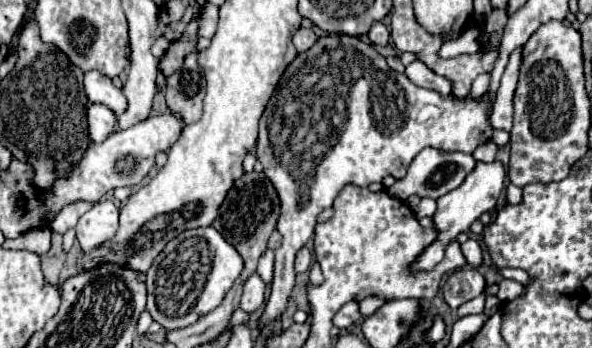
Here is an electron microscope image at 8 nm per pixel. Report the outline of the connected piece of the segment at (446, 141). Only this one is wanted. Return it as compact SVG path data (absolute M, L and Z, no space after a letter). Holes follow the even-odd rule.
M325 35L325 37L319 37L317 43L305 51L305 53L299 53L295 57L295 61L287 67L287 71L283 73L261 121L259 121L259 139L257 139L257 159L261 161L263 165L263 173L271 179L271 183L275 185L277 193L279 193L279 199L281 199L281 217L279 217L279 223L277 223L277 231L281 233L283 241L281 241L281 247L275 251L275 277L271 281L271 297L267 301L267 307L265 307L265 313L261 317L261 325L267 325L271 321L277 319L277 315L281 315L287 307L287 299L289 299L289 293L295 285L295 269L293 269L293 261L295 261L295 255L301 247L305 247L309 243L309 239L313 237L313 229L315 229L315 221L317 221L317 215L325 209L325 207L331 207L335 197L341 193L341 189L345 185L357 185L357 187L367 187L369 183L373 181L383 181L387 175L395 177L395 179L403 179L405 173L407 173L407 167L411 165L413 157L425 149L425 147L437 147L437 149L449 149L449 151L461 151L461 153L473 153L473 149L485 141L491 139L491 125L489 125L489 119L487 119L487 95L477 103L473 101L471 97L463 99L463 101L457 101L453 97L447 97L443 99L437 91L431 91L431 89L423 89L423 87L417 87L413 85L403 73L397 73L393 71L387 63L385 63L385 57L379 55L369 43L361 41L359 37L349 37L349 35ZM299 91L305 91L309 93L309 101L307 105L299 105Z

